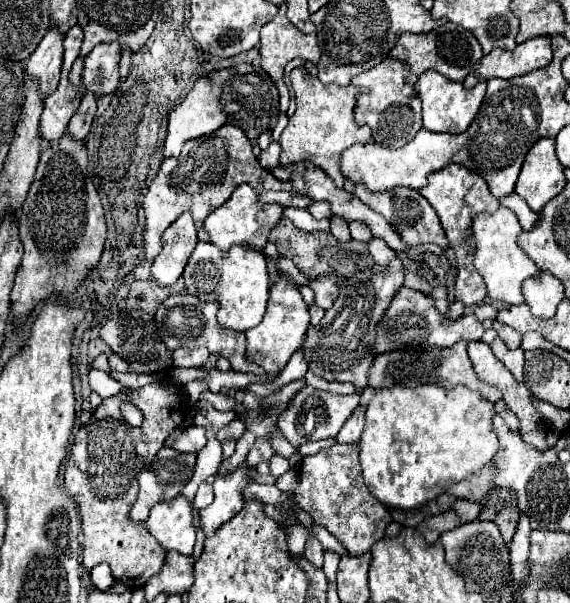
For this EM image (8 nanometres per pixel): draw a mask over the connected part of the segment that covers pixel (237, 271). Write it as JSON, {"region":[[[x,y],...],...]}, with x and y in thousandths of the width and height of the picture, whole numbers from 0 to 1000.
{"region":[[[346,403],[339,426],[332,426],[332,439],[321,453],[328,486],[349,493],[353,499],[381,499],[384,519],[381,532],[409,549],[430,549],[458,536],[472,496],[472,456],[465,423],[454,416],[426,413],[423,406],[409,406],[398,420],[381,416],[377,406]]]}

